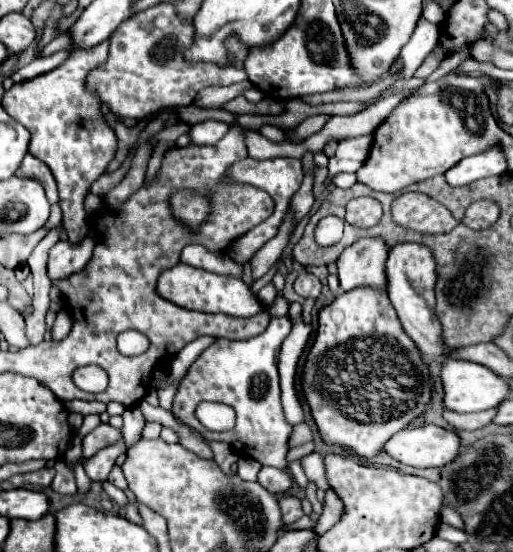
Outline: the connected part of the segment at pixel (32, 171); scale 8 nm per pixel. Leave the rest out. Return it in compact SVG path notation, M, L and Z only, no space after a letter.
M26 154L22 166L18 168L16 176L22 176L22 178L34 178L34 180L40 180L42 186L46 188L46 196L48 196L48 202L50 204L58 204L58 192L56 192L56 184L54 184L54 176L50 172L50 168L46 168L46 164L42 164L42 160Z

